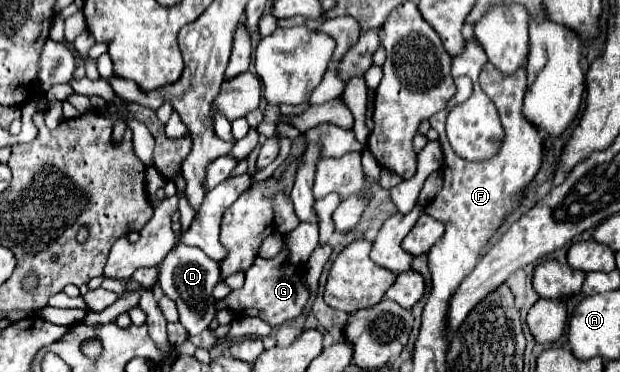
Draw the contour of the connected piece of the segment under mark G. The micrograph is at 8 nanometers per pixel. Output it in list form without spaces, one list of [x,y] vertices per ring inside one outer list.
[[[284,237],[282,251],[272,259],[256,257],[252,267],[246,271],[244,287],[238,289],[238,291],[232,291],[226,299],[218,301],[216,309],[218,311],[228,309],[228,311],[250,315],[250,317],[260,317],[268,325],[276,327],[276,325],[280,325],[284,321],[296,319],[304,311],[308,299],[310,299],[310,289],[304,283],[300,267],[290,263],[290,253],[288,253],[288,245],[286,245],[286,237]]]

